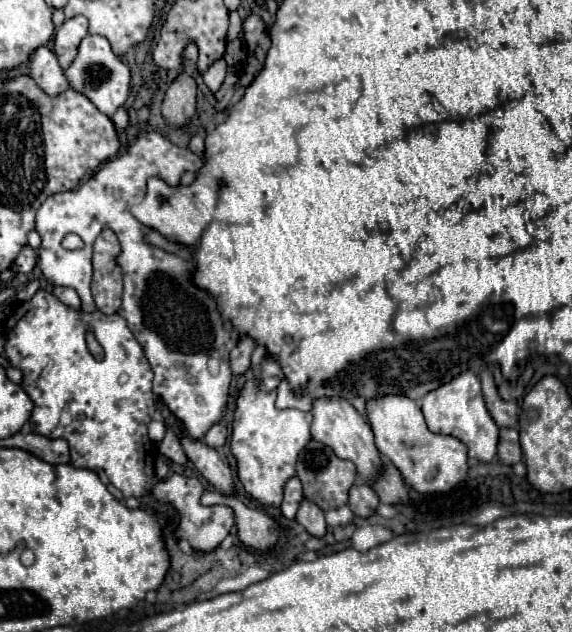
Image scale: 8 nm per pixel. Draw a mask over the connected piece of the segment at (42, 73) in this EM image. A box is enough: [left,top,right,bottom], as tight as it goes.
[29,47,69,97]

